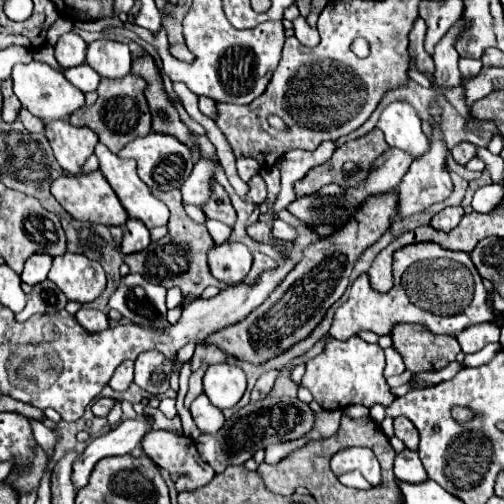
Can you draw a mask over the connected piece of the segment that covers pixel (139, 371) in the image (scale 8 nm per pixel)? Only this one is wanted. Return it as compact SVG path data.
M157 350L143 352L135 360L135 384L151 396L159 396L169 390L169 374L171 360Z

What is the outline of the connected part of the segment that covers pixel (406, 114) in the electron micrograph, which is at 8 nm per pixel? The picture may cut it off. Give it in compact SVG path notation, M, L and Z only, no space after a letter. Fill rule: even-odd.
M405 102L389 104L383 110L377 128L383 130L389 146L407 152L409 156L413 156L413 160L429 150L429 140L421 130L421 120L417 118L415 110Z

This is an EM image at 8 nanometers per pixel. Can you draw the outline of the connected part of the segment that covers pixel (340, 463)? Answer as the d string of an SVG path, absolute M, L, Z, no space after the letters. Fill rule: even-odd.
M343 448L343 450L339 450L331 458L331 470L335 474L347 474L347 472L359 470L369 484L377 486L381 482L377 456L369 448Z

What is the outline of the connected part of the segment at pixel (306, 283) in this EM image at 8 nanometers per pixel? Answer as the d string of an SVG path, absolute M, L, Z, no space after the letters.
M393 192L393 196L385 196L385 200L369 200L369 204L365 204L365 208L357 212L357 220L349 220L349 224L345 224L345 228L341 228L341 232L337 232L333 240L317 240L315 244L311 244L303 252L303 258L297 262L293 272L289 272L281 286L271 292L265 304L257 306L245 320L213 332L203 342L215 344L227 354L241 356L243 360L259 364L289 348L297 340L309 336L311 330L321 322L325 312L331 308L331 304L335 304L343 296L357 256L367 246L379 240L379 236L389 228L389 220L395 214L397 192Z

